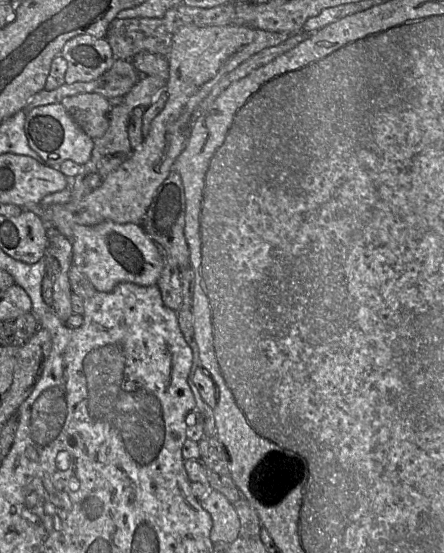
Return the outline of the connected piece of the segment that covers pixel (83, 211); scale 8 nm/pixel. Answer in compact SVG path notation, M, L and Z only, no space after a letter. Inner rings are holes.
M242 25L181 27L174 34L171 50L166 57L169 63L169 77L165 85L168 100L161 113L152 121L149 134L142 144L106 177L101 186L83 199L65 204L28 204L24 210L38 215L46 225L54 226L71 244L73 229L78 225L93 226L104 221L113 221L142 226L155 192L166 180L176 158L187 144L192 128L192 115L197 106L238 65L290 36Z

